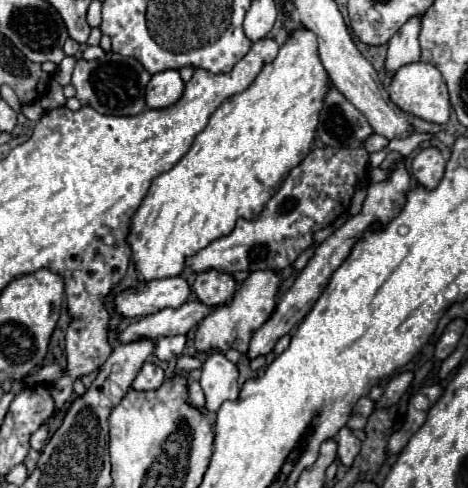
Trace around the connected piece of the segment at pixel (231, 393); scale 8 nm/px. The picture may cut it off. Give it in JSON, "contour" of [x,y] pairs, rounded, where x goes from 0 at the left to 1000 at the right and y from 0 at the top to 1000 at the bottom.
{"contour":[[[455,719],[434,744],[429,760],[429,793],[438,801],[447,842],[464,842],[481,822],[502,822],[511,814],[506,748],[481,727]]]}

